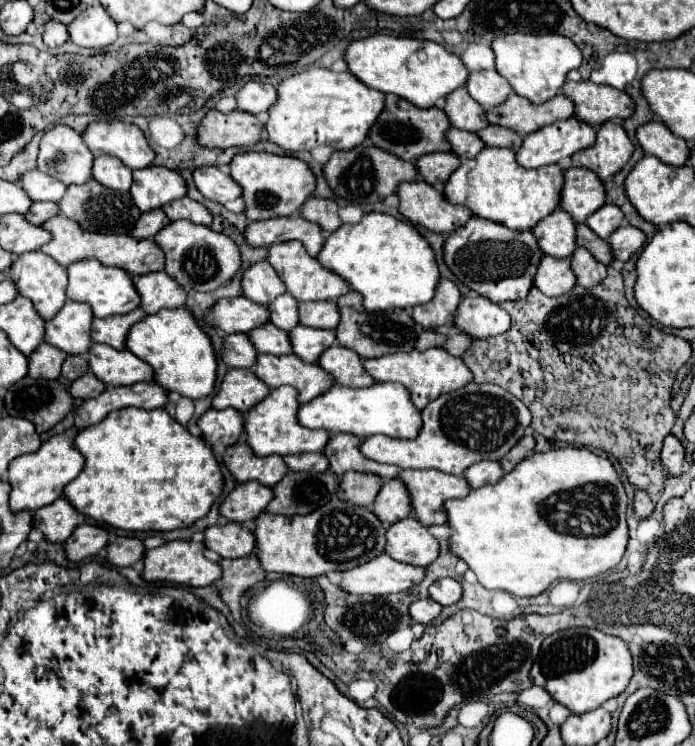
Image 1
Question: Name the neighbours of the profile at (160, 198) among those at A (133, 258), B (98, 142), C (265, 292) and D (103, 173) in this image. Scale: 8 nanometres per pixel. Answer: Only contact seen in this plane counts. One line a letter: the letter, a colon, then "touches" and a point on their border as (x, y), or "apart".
A: apart
B: touches (141, 168)
C: apart
D: touches (131, 180)

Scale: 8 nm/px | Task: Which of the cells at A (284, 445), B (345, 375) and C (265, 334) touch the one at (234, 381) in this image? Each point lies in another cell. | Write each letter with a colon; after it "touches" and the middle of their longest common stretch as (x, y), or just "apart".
A: touches (257, 403)
B: apart
C: apart

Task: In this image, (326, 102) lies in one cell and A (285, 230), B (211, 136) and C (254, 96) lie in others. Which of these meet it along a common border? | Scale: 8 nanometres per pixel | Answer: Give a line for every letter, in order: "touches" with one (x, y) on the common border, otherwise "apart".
A: apart
B: touches (263, 128)
C: touches (274, 100)

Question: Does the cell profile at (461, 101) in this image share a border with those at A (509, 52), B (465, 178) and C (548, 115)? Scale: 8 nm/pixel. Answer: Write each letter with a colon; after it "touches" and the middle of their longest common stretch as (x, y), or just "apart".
A: apart
B: apart
C: touches (485, 117)

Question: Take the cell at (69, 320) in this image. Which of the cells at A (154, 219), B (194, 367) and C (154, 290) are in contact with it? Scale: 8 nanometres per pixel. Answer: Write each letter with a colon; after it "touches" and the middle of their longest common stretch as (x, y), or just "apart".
A: apart
B: apart
C: apart

